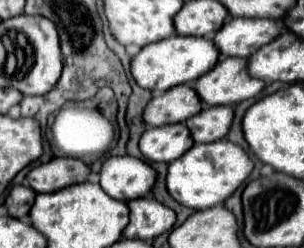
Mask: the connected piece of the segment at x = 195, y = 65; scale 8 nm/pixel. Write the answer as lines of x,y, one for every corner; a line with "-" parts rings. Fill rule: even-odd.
172,35
164,41
156,41
146,45
134,59
132,59
132,77
144,89
168,91
176,85
196,81
200,75
210,71
214,63
218,63
218,49
208,37
184,37

